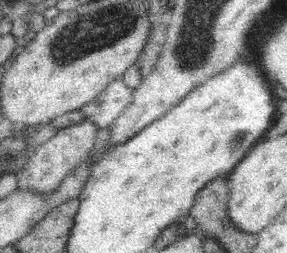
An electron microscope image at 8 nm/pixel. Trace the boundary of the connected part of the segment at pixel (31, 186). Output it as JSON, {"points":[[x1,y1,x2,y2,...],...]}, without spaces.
{"points":[[86,118,81,123,60,129,47,142,39,144,28,158,22,171,17,174,17,189,34,190,40,194,55,192,61,182,89,156,96,139,98,126]]}

